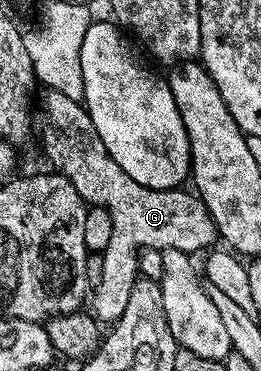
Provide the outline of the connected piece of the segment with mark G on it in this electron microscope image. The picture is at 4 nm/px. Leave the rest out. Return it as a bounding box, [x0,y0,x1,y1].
[42,91,219,326]

